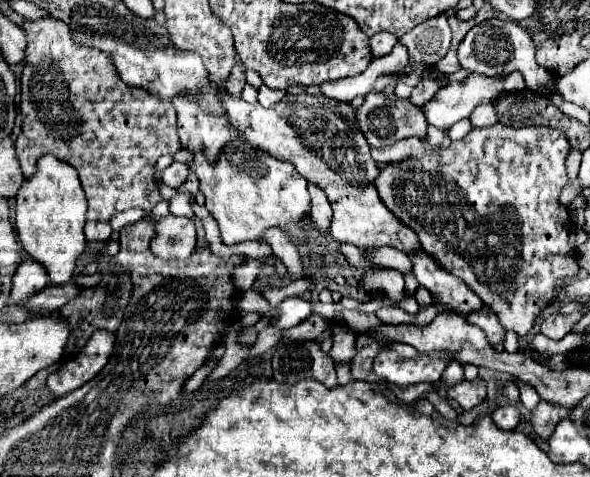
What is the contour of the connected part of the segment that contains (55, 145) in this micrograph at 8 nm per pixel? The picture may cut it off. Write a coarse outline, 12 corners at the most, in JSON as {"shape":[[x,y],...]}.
{"shape":[[56,18],[26,22],[16,158],[78,170],[88,220],[162,200],[172,102]]}

